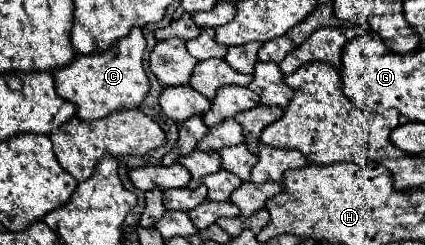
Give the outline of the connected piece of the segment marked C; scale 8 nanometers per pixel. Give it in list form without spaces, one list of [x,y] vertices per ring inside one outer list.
[[[133,27],[127,39],[117,39],[107,51],[99,55],[75,55],[67,67],[53,71],[55,91],[77,107],[77,117],[83,121],[107,117],[109,113],[123,107],[135,109],[149,93],[149,79],[143,69],[143,51],[145,37],[139,27]]]

